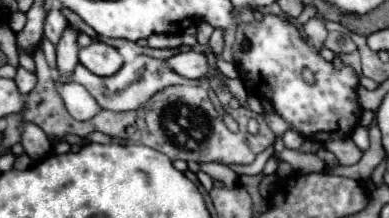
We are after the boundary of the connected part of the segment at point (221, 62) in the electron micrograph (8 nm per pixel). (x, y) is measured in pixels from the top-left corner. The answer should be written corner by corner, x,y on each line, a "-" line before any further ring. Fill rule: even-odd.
215,55
219,70
228,78
234,79
240,76
236,65
223,59
221,55

